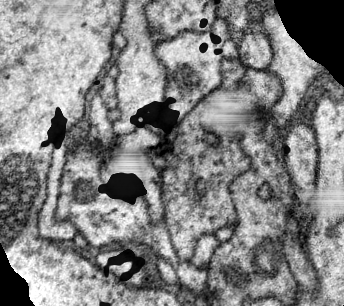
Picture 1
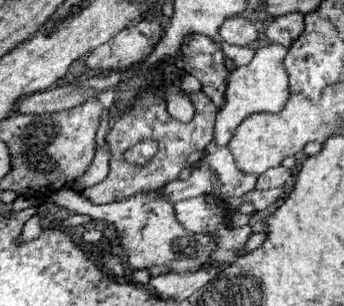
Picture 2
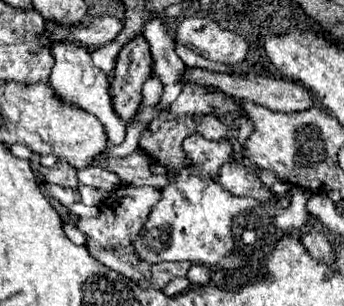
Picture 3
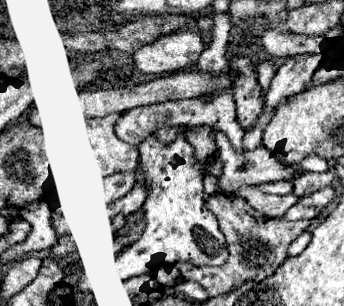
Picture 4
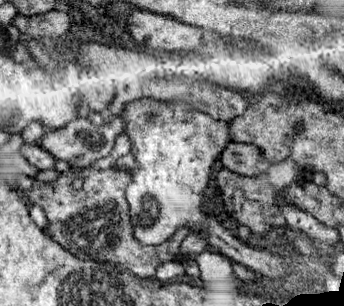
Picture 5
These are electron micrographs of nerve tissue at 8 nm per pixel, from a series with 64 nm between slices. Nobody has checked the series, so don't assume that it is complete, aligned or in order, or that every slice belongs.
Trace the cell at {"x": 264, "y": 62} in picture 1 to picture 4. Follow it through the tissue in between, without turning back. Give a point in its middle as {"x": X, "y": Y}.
{"x": 283, "y": 45}

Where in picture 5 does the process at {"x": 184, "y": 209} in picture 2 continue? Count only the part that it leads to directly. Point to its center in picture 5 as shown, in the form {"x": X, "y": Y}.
{"x": 91, "y": 222}

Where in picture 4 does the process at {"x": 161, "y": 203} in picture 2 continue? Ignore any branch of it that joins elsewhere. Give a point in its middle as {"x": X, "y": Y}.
{"x": 178, "y": 223}

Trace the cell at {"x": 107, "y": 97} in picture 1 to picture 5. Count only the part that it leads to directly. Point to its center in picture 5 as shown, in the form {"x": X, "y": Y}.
{"x": 38, "y": 157}

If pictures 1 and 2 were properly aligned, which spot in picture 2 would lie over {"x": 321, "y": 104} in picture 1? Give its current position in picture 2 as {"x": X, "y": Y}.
{"x": 156, "y": 1}

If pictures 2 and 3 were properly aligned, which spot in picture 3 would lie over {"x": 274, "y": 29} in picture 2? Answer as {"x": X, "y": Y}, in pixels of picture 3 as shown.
{"x": 71, "y": 29}

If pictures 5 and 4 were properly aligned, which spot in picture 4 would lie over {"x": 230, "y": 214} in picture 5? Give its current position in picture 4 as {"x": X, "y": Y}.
{"x": 124, "y": 239}

